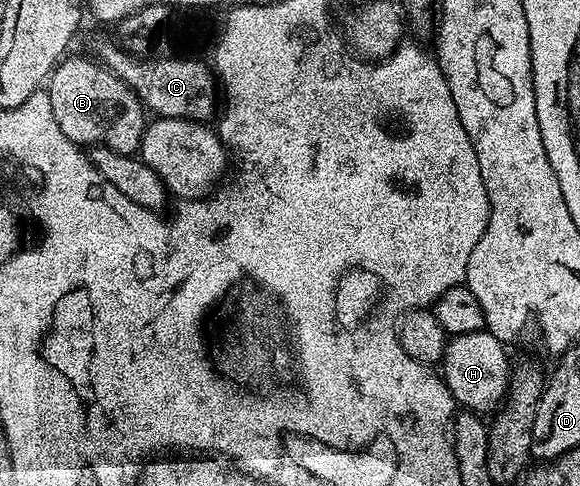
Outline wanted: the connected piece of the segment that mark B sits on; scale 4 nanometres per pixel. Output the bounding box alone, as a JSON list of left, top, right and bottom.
[46,54,146,155]

